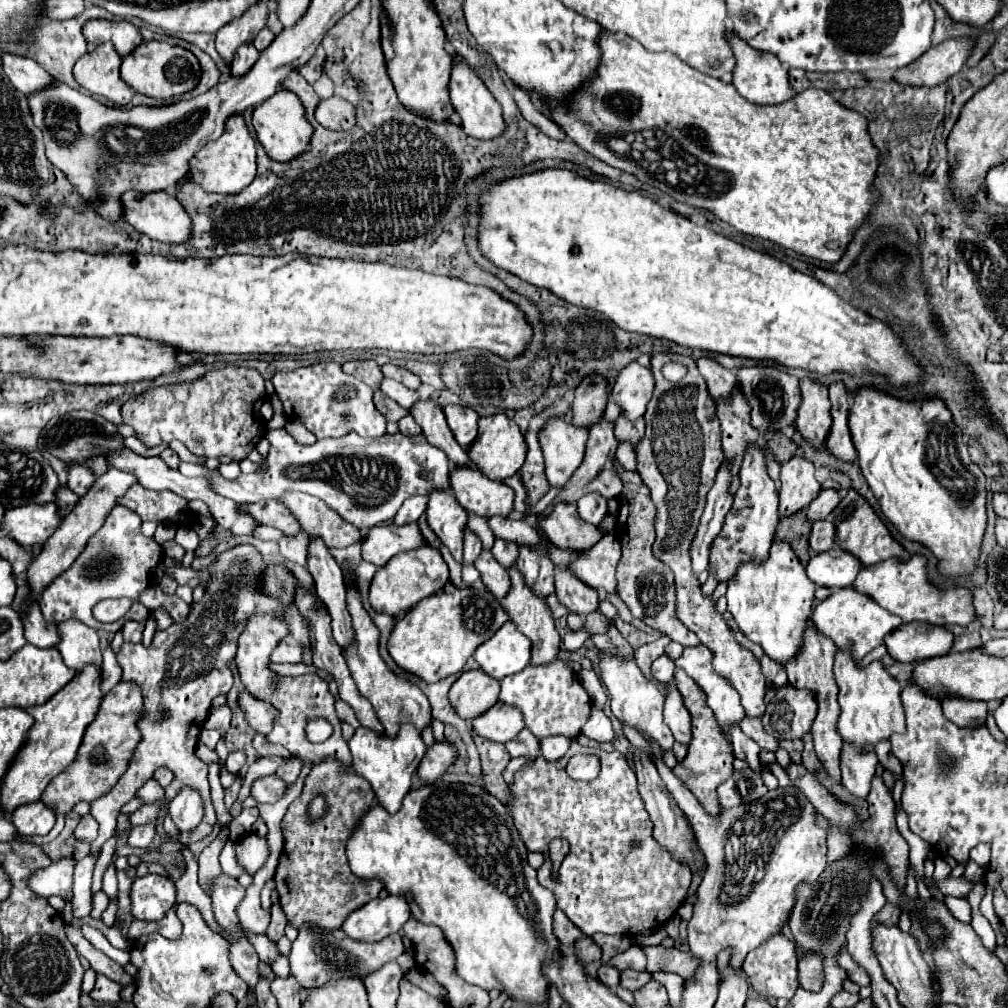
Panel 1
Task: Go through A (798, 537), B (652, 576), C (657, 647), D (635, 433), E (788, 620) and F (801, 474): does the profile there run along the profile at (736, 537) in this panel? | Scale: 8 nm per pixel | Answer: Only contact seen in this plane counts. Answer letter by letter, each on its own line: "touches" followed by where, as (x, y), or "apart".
A: touches (777, 528)
B: apart
C: apart
D: apart
E: touches (737, 567)
F: touches (778, 503)

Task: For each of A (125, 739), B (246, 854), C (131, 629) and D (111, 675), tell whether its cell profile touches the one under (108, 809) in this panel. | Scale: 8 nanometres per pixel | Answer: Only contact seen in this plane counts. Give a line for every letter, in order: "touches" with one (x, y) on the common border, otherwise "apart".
A: touches (137, 743)
B: apart
C: touches (132, 642)
D: touches (119, 666)

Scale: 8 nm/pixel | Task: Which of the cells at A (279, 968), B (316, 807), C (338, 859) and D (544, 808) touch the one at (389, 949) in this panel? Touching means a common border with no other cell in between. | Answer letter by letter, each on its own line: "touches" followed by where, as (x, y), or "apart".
A: touches (289, 965)
B: apart
C: touches (317, 928)
D: apart

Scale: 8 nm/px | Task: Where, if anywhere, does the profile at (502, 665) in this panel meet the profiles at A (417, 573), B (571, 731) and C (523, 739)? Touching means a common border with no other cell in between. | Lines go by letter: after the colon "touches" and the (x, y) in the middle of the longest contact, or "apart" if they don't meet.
A: apart
B: touches (514, 673)
C: apart

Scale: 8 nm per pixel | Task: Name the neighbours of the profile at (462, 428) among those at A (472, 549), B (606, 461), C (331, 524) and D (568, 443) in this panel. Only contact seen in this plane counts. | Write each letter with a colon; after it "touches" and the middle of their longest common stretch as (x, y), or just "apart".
A: apart
B: apart
C: apart
D: apart

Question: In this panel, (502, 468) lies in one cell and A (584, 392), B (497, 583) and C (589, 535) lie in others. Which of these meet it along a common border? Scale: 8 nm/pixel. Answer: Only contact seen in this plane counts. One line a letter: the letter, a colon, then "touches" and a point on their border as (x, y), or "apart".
A: apart
B: apart
C: apart

